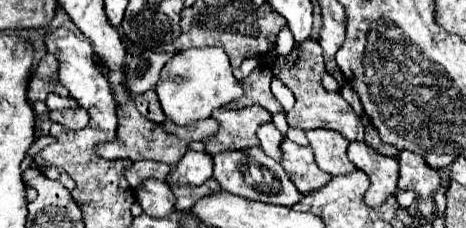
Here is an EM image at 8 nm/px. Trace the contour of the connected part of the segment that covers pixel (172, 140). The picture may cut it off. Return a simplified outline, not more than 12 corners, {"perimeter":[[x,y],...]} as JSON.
{"perimeter":[[133,102],[117,106],[117,140],[103,158],[175,166],[193,140],[219,132],[209,118],[189,126],[149,122]]}

